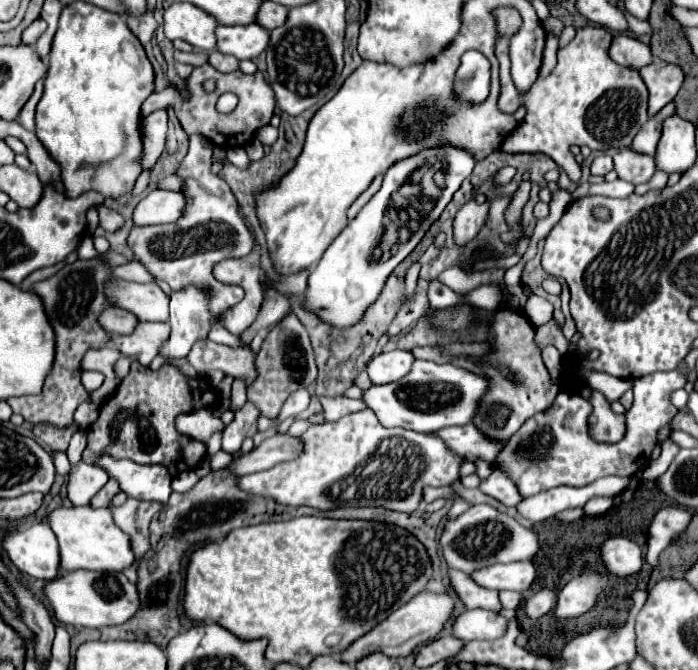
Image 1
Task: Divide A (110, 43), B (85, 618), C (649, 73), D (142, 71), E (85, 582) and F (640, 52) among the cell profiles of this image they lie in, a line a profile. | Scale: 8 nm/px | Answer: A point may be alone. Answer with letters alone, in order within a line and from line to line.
A D
B E
C
F

